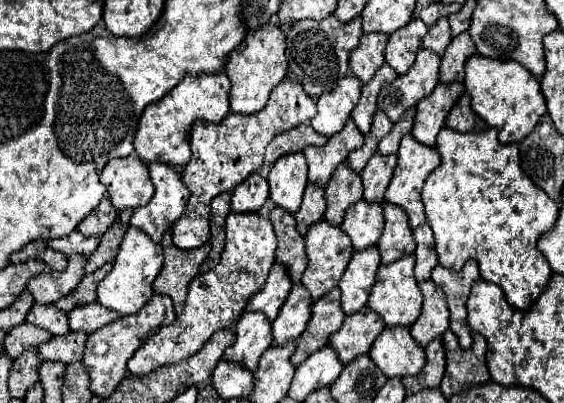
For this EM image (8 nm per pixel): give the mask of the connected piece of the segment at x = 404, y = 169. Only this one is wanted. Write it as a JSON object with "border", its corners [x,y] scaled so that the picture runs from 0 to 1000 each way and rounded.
{"border":[[[718,335],[711,345],[711,365],[707,365],[704,385],[707,385],[707,400],[697,424],[697,444],[683,474],[683,499],[715,514],[725,533],[725,563],[736,568],[754,553],[754,519],[750,519],[750,499],[746,499],[750,454],[754,454],[757,434],[782,404],[782,385],[775,380],[771,365],[757,365],[757,360],[743,355],[739,345],[732,345],[732,335]]]}

